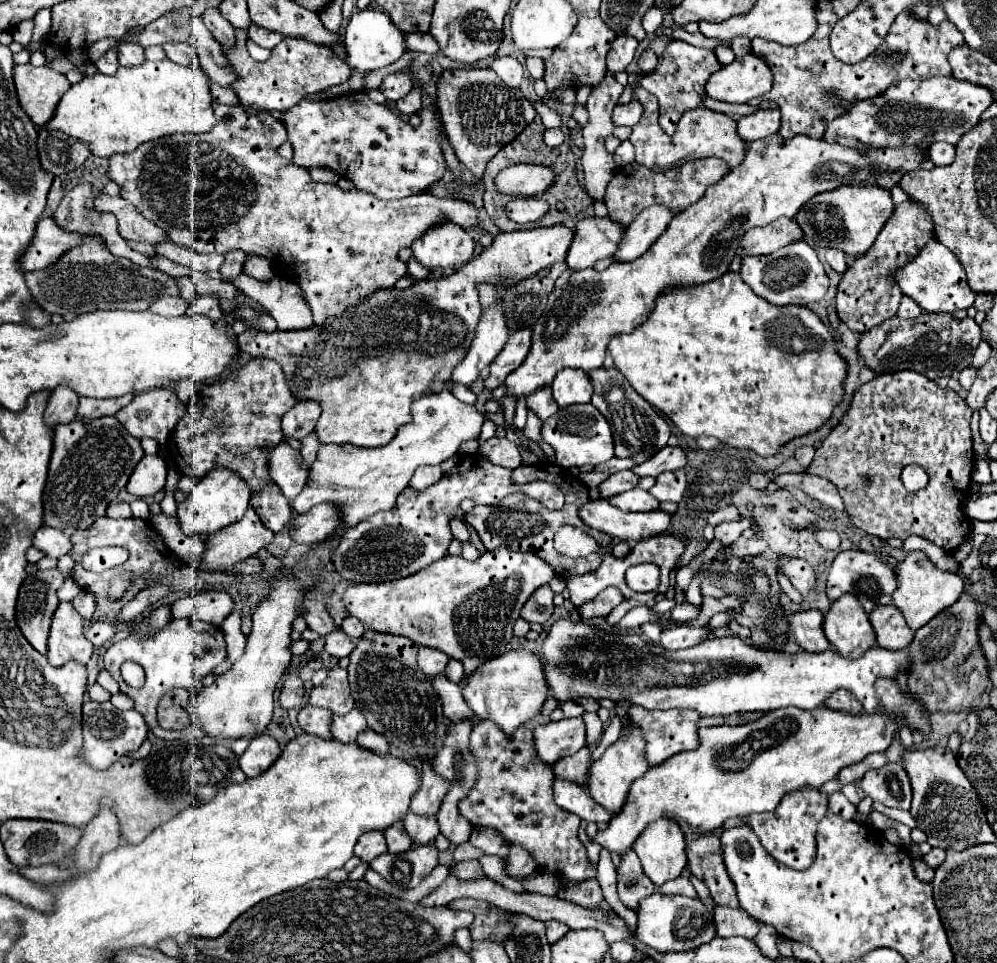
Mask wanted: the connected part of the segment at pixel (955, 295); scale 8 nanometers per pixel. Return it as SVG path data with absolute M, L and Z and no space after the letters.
M936 239L928 241L926 247L922 247L922 253L918 253L912 265L904 265L902 271L896 273L896 281L902 293L918 301L918 305L922 305L922 309L928 313L954 313L958 309L968 309L978 297L978 293L970 289L960 261Z

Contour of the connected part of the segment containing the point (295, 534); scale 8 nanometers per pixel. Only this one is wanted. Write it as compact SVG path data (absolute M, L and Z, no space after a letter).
M316 505L304 515L298 515L290 525L290 537L302 545L314 545L324 541L338 525L338 509L334 505Z

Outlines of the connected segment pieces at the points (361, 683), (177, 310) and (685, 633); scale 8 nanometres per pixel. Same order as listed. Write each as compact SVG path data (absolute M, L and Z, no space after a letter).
M366 631L350 653L348 679L356 709L366 717L368 727L384 735L394 755L422 765L442 749L450 721L442 713L442 701L432 689L432 681L416 665L418 647L406 637Z
M160 297L154 305L150 305L150 311L164 317L176 317L176 315L184 315L188 307L190 305L184 297Z
M678 625L670 631L662 631L660 643L664 649L674 651L674 649L688 649L698 643L702 643L710 635L710 629L704 627L690 627L690 625Z

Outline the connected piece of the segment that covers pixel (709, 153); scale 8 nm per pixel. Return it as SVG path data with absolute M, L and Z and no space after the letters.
M636 87L636 101L642 103L644 115L638 121L638 125L632 127L630 143L636 147L636 161L652 171L666 171L670 167L676 167L686 161L694 161L694 157L718 157L728 163L728 169L738 167L746 157L746 141L736 133L736 121L728 115L710 111L706 107L686 111L676 127L676 133L668 137L662 127L658 125L658 103L652 93L648 93L642 87Z

